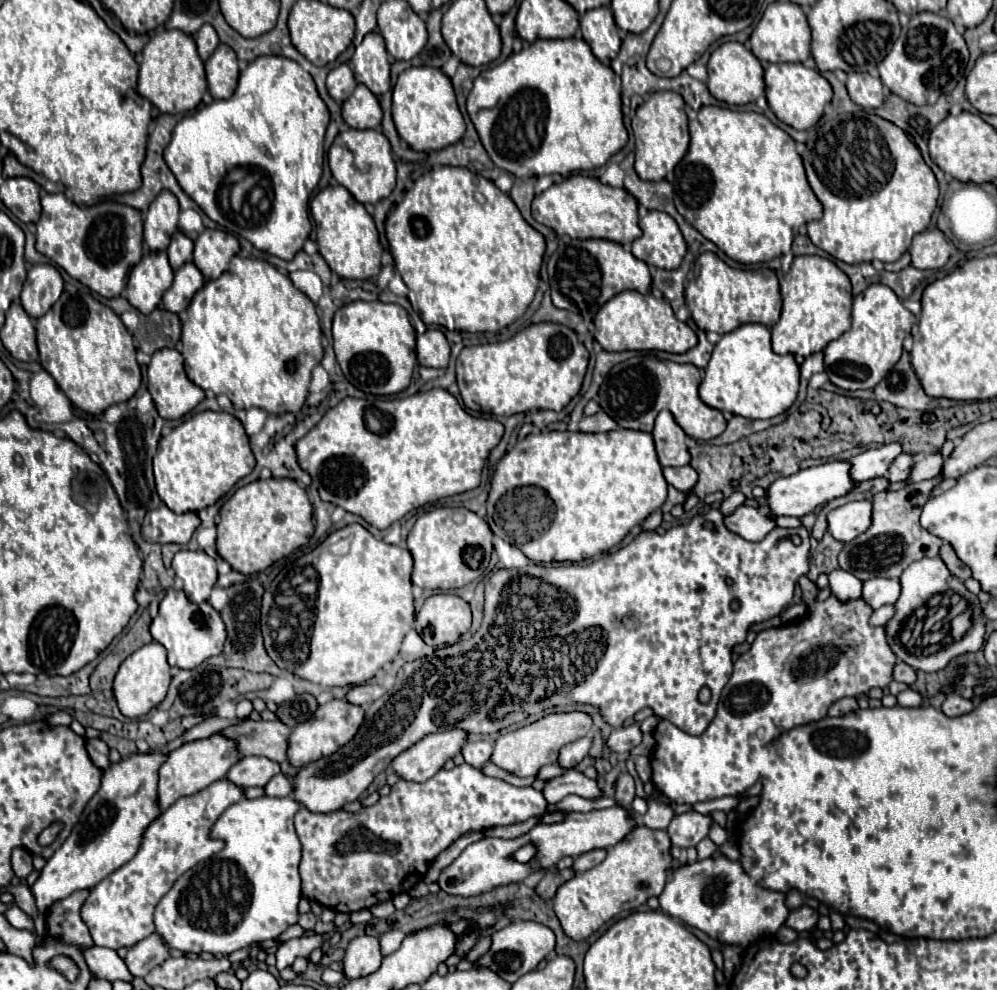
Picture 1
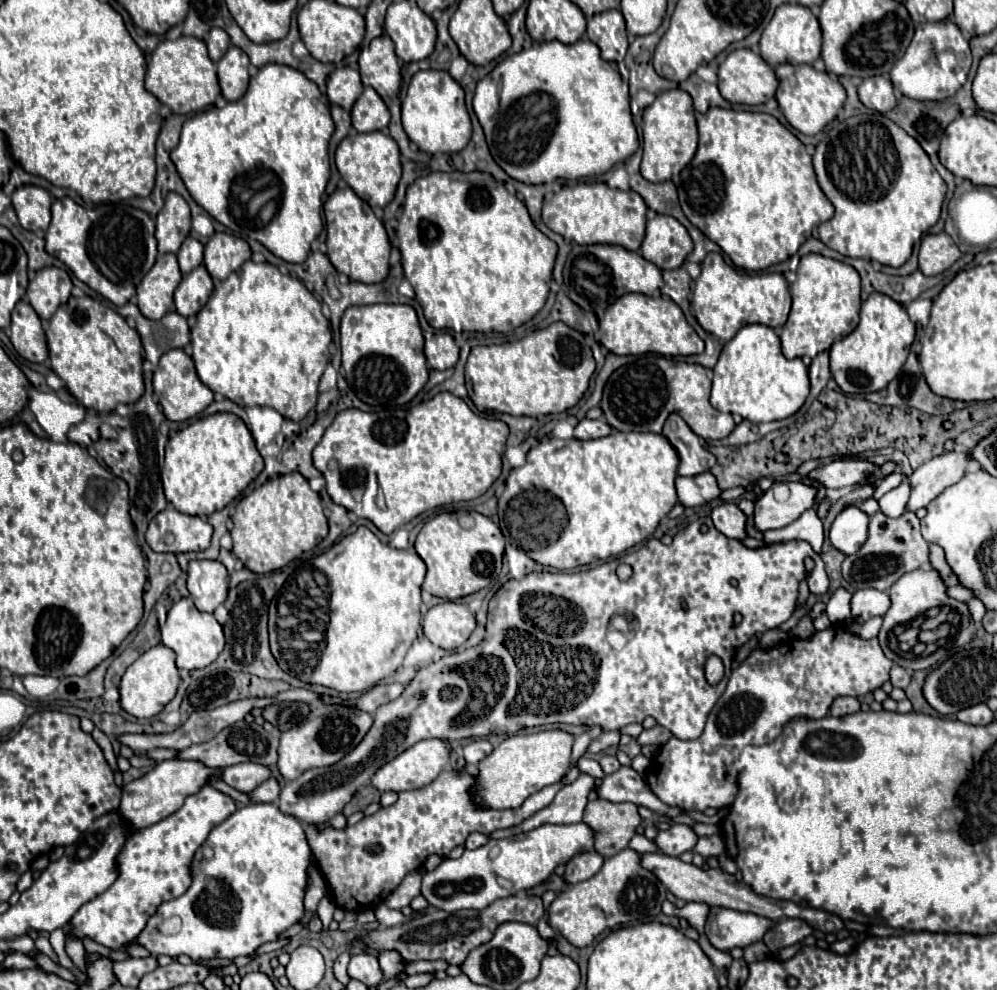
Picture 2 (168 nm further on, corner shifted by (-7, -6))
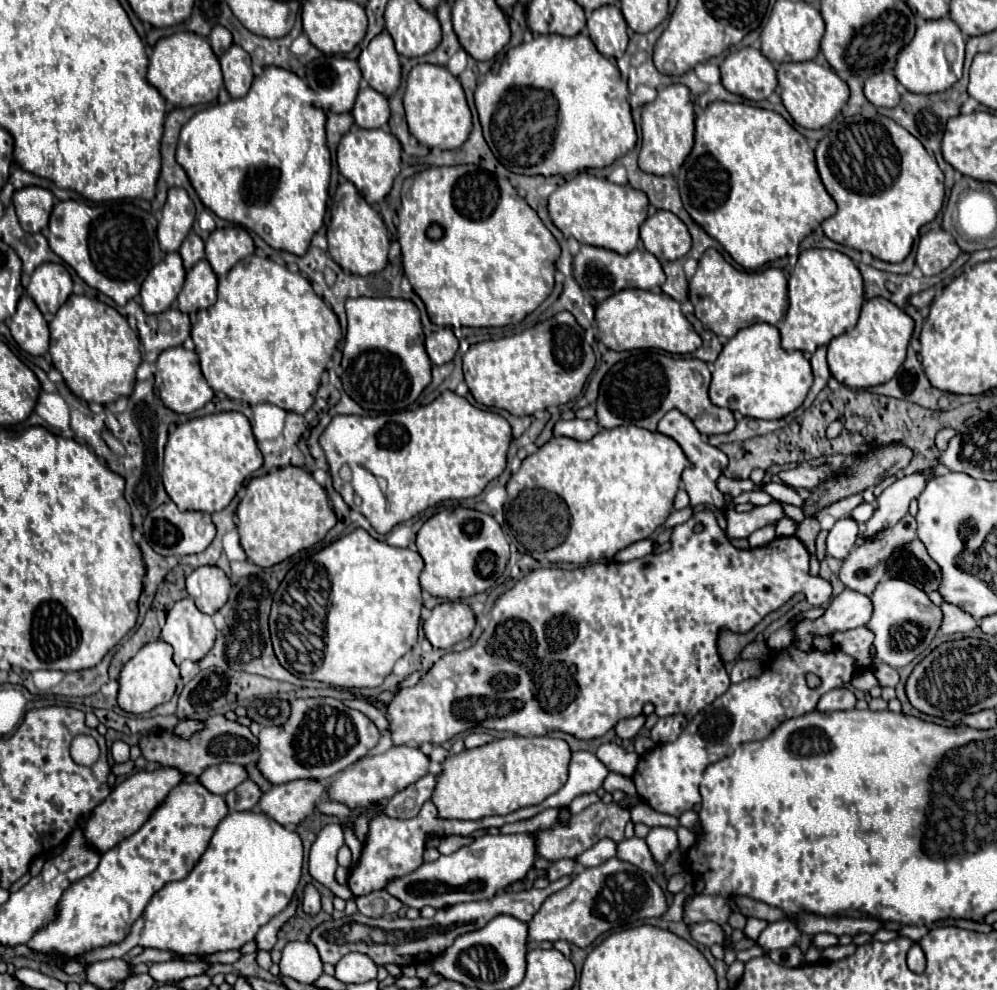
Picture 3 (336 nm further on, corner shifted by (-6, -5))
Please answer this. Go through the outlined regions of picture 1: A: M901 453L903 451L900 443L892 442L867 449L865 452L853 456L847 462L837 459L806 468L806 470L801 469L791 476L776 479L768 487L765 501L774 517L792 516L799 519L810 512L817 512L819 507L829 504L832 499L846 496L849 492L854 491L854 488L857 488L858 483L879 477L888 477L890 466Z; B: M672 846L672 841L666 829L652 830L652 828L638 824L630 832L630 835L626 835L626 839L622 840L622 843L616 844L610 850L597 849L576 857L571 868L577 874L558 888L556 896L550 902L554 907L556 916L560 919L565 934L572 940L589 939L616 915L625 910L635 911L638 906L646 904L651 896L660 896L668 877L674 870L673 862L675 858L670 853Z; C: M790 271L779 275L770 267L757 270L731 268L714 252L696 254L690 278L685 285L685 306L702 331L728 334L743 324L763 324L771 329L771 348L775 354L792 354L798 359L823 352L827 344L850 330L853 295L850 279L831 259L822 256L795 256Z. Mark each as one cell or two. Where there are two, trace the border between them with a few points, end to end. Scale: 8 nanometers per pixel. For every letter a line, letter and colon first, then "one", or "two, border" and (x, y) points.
A: two, border (849, 461), (851, 466), (849, 471), (859, 482)
B: two, border (607, 851), (602, 861), (590, 869), (577, 873)
C: two, border (780, 275), (778, 279), (782, 301), (780, 315), (770, 328)

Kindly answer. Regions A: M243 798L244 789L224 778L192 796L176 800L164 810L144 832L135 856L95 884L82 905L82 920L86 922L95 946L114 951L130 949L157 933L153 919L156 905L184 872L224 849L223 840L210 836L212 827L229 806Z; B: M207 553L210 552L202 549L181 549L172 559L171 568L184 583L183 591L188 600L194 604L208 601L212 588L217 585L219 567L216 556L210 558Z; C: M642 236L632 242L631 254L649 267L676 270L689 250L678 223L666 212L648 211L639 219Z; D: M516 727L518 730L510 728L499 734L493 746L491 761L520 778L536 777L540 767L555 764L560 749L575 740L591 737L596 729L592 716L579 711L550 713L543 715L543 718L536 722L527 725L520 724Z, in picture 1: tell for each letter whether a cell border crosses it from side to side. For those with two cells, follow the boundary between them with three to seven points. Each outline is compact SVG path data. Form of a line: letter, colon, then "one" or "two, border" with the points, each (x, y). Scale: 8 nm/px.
A: one
B: one
C: one
D: one

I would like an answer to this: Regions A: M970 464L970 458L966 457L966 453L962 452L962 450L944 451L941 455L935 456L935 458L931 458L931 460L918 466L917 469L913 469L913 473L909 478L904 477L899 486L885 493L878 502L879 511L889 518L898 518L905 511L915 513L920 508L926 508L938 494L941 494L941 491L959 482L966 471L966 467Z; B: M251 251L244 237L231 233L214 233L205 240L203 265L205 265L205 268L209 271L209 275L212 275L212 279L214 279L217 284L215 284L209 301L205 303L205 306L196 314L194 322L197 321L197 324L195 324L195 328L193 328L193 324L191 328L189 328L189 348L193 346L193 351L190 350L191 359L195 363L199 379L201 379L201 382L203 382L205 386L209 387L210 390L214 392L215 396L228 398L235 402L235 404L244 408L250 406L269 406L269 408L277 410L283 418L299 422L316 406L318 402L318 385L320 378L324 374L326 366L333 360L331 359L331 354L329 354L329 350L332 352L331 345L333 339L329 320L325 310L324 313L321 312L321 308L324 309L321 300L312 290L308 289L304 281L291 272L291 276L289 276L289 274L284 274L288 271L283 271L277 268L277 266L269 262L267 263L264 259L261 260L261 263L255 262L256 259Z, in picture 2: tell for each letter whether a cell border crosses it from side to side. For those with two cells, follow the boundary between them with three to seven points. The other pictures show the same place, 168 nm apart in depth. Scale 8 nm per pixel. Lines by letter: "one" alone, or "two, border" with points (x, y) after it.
A: two, border (908, 478), (909, 495), (905, 502), (905, 510)
B: two, border (253, 258), (246, 260), (224, 279), (216, 282)

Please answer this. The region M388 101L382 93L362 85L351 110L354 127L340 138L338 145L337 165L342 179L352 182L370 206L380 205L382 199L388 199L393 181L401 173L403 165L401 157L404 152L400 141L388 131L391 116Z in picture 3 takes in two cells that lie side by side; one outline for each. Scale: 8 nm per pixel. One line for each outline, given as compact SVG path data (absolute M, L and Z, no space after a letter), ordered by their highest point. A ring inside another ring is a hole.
M367 85L359 89L351 114L355 121L354 127L363 129L388 129L391 110L389 99L382 93L377 93Z
M352 127L340 138L337 165L342 179L352 182L364 200L374 206L388 199L393 181L401 173L403 165L400 141L388 129L363 129Z

